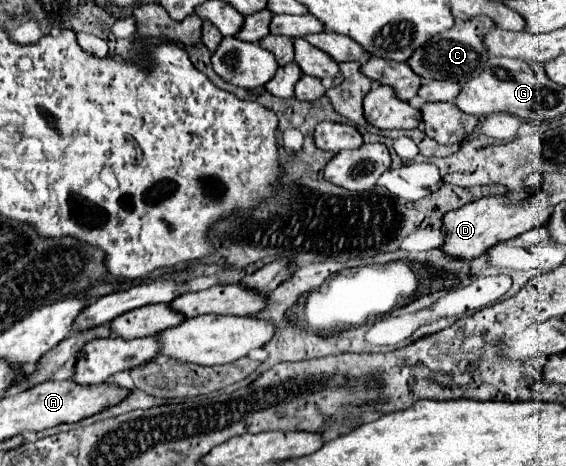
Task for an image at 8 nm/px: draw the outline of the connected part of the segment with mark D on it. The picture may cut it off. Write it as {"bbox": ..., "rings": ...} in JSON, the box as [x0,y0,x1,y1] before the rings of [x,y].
{"bbox":[440,190,550,260],"rings":[[[538,190],[528,202],[524,204],[510,204],[506,202],[506,194],[502,196],[488,196],[476,202],[470,202],[462,206],[460,210],[452,210],[444,216],[442,230],[444,230],[444,242],[440,250],[454,258],[454,260],[474,260],[482,256],[488,248],[492,248],[498,242],[516,238],[518,234],[534,228],[534,226],[544,226],[548,222],[550,210],[548,210],[548,196]]]}

